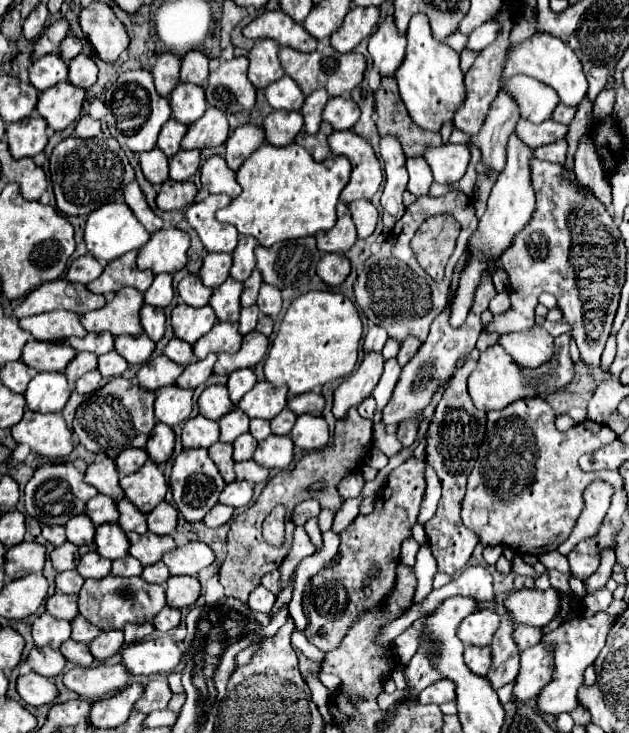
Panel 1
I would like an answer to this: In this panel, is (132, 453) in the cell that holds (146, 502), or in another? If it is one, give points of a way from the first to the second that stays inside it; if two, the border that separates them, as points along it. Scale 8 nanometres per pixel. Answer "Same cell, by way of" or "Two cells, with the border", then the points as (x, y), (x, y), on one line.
Two cells, with the border (121, 478), (127, 476), (127, 474), (138, 472), (139, 468), (148, 459)

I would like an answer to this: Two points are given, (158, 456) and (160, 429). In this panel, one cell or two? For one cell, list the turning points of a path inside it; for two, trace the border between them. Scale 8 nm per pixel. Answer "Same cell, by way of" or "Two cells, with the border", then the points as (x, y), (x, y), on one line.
Same cell, by way of (156, 448)

